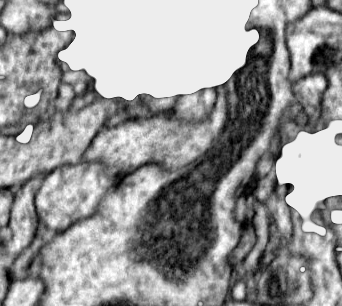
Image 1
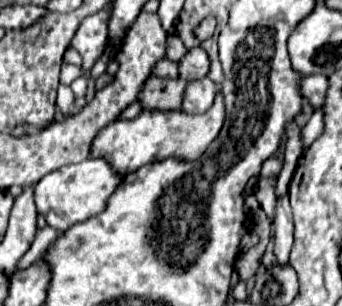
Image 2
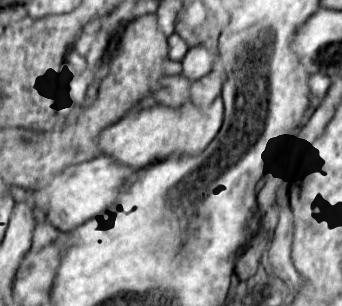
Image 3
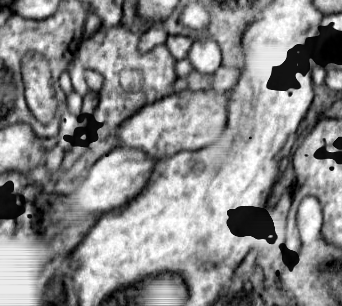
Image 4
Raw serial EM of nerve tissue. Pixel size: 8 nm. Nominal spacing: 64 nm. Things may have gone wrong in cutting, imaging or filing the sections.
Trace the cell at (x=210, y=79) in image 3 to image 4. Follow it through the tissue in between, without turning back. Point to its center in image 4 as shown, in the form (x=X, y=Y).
(x=224, y=79)

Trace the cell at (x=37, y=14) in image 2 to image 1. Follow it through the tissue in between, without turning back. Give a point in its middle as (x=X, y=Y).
(x=24, y=12)

